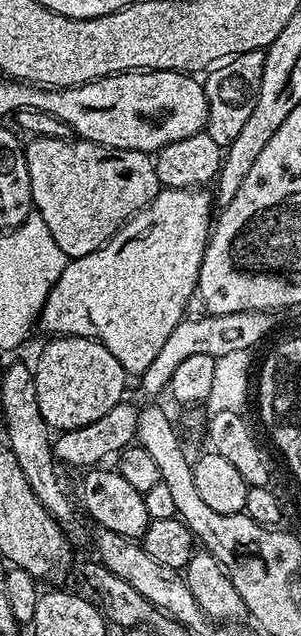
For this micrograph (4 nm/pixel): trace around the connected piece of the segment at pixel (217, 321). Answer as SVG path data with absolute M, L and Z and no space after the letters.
M252 310L251 312L231 312L230 314L206 314L202 313L201 318L186 316L167 336L163 348L151 360L151 364L139 376L141 386L149 394L165 394L171 376L175 376L175 368L187 360L187 356L211 356L219 358L230 352L252 351L256 342L264 343L268 339L275 323L272 313L263 310Z

